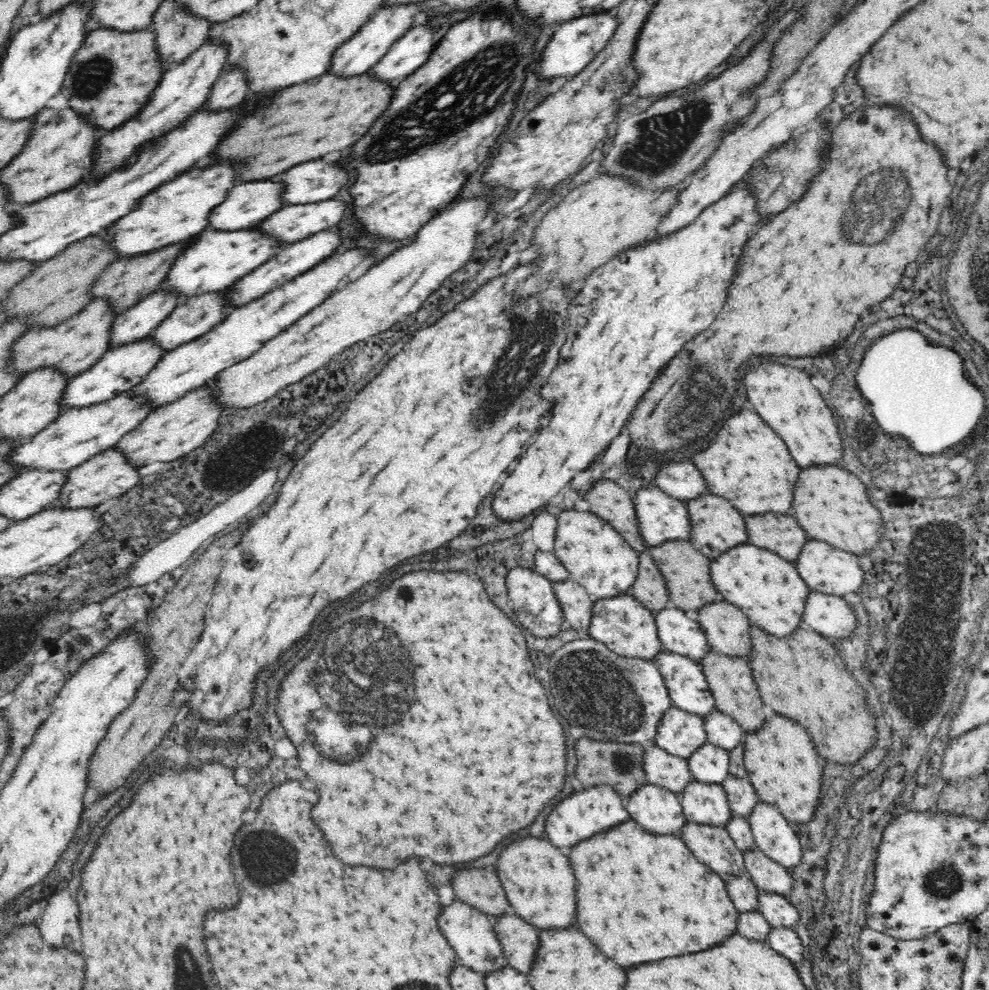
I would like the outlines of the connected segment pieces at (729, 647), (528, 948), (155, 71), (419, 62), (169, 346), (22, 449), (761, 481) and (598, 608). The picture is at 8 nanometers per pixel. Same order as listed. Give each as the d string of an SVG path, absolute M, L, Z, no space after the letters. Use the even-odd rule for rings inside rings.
M710 602L698 610L697 620L712 650L743 658L750 654L750 622L736 606Z
M510 914L493 918L492 927L502 945L508 966L518 972L528 972L538 950L538 930L522 918Z
M93 28L84 43L72 56L72 63L63 80L62 94L76 115L96 127L112 131L138 114L150 100L164 71L156 55L155 34L152 30L119 32L108 28Z
M430 26L412 27L389 46L385 55L368 73L376 81L386 82L396 88L402 80L416 72L416 68L424 65L439 42L435 35L434 28Z
M223 291L199 294L192 298L180 298L176 308L152 330L147 338L152 339L160 349L164 349L164 352L168 352L212 330L231 310L232 308L228 308L224 301Z
M126 393L91 407L66 409L52 424L44 426L38 434L12 448L10 454L6 456L6 463L10 463L14 471L18 472L24 470L68 472L93 456L112 449L120 442L122 435L134 430L151 411L150 407L146 407L144 399L136 399Z
M745 408L728 416L710 444L702 452L692 454L692 462L702 472L710 492L728 498L740 512L786 514L792 506L792 488L800 468L788 454L784 440L752 411Z
M627 593L595 599L590 612L590 626L584 636L604 644L617 655L652 661L654 656L663 650L660 639L658 639L654 614L640 604L640 601L636 601L632 595Z

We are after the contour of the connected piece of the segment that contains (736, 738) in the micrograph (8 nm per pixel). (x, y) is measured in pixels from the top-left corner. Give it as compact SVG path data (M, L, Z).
M716 710L703 716L708 742L727 751L742 743L743 728L731 716Z

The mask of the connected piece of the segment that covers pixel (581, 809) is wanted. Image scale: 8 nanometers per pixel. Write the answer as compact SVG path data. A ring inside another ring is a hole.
M596 784L588 790L574 792L566 796L560 804L554 806L554 810L546 818L546 838L558 846L558 848L570 848L578 844L580 840L586 840L610 826L618 826L626 820L630 820L628 812L622 806L624 799L614 791L610 785Z

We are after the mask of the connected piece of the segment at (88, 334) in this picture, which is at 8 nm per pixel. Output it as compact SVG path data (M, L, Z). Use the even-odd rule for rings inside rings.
M94 299L78 314L60 324L24 332L16 342L12 342L12 352L6 362L8 371L14 371L18 378L22 378L26 373L50 368L60 371L68 380L88 370L108 351L108 338L110 338L110 328L115 315L104 299Z

